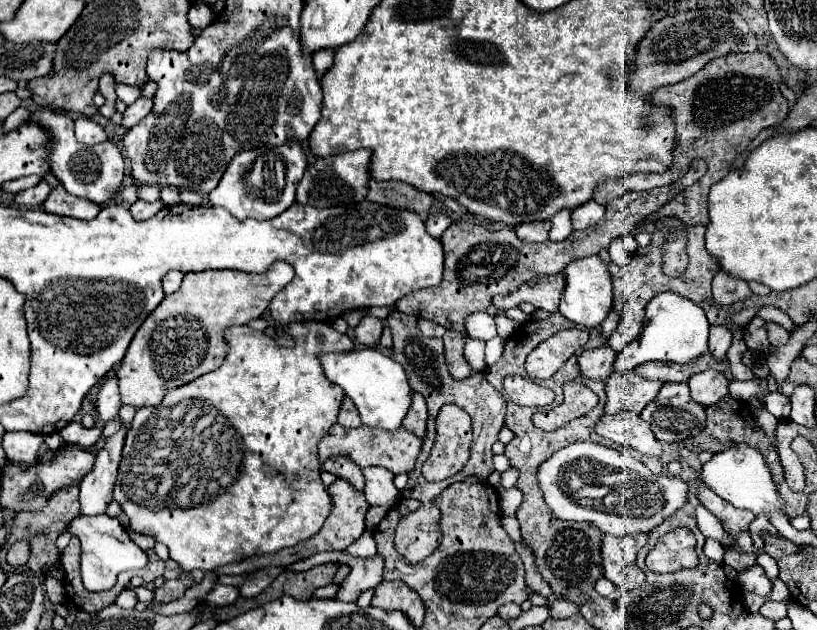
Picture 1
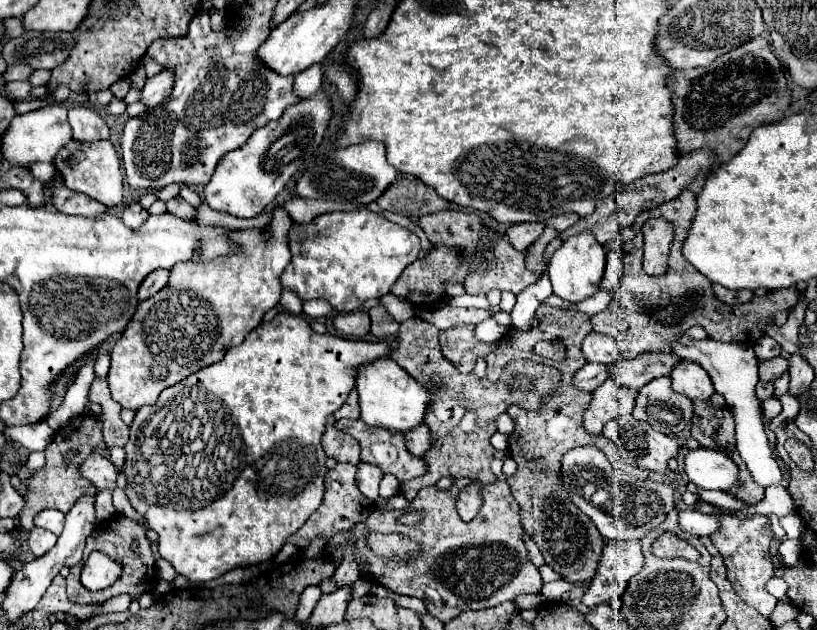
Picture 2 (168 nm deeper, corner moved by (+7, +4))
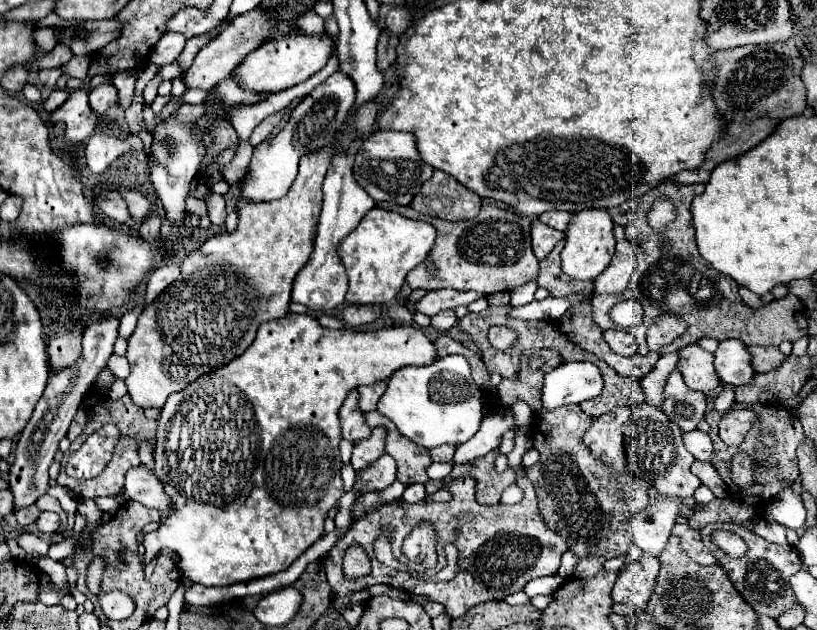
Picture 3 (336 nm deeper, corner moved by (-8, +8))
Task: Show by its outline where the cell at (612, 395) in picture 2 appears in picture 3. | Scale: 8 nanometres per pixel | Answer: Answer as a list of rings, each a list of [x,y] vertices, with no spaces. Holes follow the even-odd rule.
[[[623,405],[613,413],[605,413],[593,421],[589,431],[583,437],[583,443],[591,449],[593,455],[611,463],[615,471],[625,473],[625,451],[621,425],[629,419],[631,407]]]

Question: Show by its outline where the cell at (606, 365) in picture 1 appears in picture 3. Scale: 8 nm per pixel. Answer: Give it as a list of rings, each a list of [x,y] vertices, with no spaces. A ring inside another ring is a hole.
[[[609,329],[609,331],[603,331],[603,339],[613,349],[613,353],[617,353],[621,357],[631,357],[637,351],[635,337],[631,333],[627,333],[627,331]]]

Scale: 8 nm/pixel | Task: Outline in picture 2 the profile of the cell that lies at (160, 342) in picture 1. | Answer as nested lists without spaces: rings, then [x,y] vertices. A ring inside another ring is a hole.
[[[276,205],[272,211],[272,221],[266,227],[230,233],[230,241],[240,247],[240,253],[206,259],[206,261],[196,253],[188,263],[178,263],[176,267],[172,267],[168,285],[150,299],[140,301],[140,307],[136,309],[132,323],[128,323],[126,331],[116,341],[110,353],[112,365],[108,373],[108,385],[112,391],[112,399],[120,403],[124,409],[134,409],[134,411],[138,411],[144,405],[154,405],[158,401],[158,395],[166,387],[172,387],[178,381],[186,379],[188,375],[220,361],[230,347],[240,345],[244,337],[256,325],[262,323],[266,311],[270,311],[280,301],[280,293],[282,293],[280,275],[292,257],[288,245],[290,227],[292,227],[292,217],[282,205]]]

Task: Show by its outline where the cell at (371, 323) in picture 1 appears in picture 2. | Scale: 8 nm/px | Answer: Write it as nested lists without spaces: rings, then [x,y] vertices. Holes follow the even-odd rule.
[[[366,311],[340,313],[334,317],[334,327],[348,337],[364,337],[370,331],[370,317]]]

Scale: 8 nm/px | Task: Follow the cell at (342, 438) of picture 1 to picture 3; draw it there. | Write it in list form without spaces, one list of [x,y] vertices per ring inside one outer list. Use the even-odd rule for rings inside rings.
[[[377,411],[365,413],[365,421],[371,429],[373,427],[387,429],[385,453],[397,461],[397,481],[401,481],[405,485],[429,481],[427,467],[431,465],[431,457],[429,457],[427,449],[423,449],[417,443],[413,443],[411,439],[405,439],[403,435],[399,435],[395,423]]]

